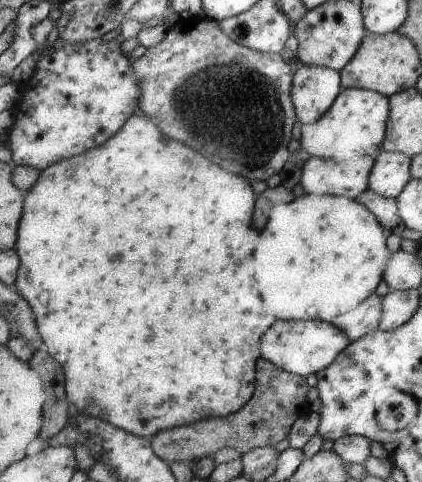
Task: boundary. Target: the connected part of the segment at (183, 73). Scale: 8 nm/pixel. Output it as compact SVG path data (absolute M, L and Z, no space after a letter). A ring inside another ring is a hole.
M190 17L189 19L179 20L172 28L167 29L164 40L153 47L147 48L147 51L139 58L133 59L134 72L136 76L140 76L142 80L142 92L140 93L139 111L152 118L152 122L158 125L158 128L172 140L184 142L192 148L196 148L196 152L200 152L202 156L206 156L208 160L212 160L214 164L220 164L224 170L228 172L236 172L240 176L244 176L250 182L258 182L270 180L274 174L280 176L284 167L287 166L288 160L291 159L290 142L292 138L297 137L298 120L295 104L293 101L293 76L290 64L280 56L279 53L264 52L254 50L250 47L240 46L228 36L220 26L220 21L210 18L197 19Z

